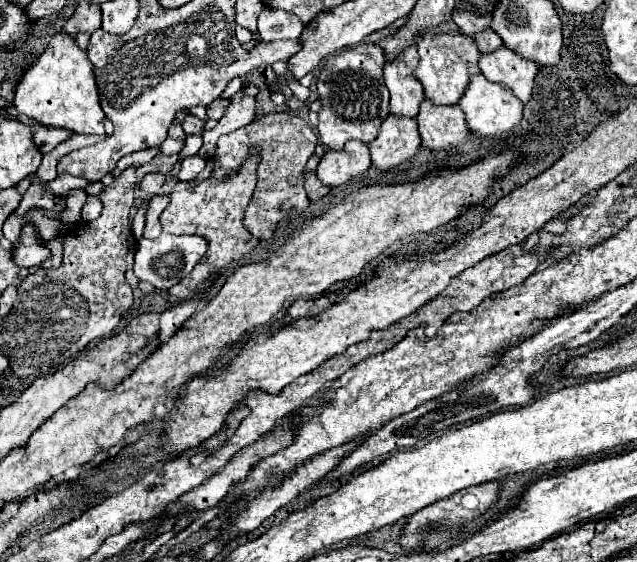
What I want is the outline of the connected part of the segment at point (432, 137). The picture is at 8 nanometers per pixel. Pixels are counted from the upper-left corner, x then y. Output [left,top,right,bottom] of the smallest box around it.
[417,99,469,149]

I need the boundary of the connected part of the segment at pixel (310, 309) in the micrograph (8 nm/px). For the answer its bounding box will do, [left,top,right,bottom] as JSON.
[289,299,319,319]

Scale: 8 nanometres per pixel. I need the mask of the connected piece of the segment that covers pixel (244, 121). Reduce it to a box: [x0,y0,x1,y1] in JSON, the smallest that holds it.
[199,83,257,159]

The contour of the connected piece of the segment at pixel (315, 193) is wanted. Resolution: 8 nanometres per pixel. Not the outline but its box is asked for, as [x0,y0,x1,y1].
[305,153,329,201]

